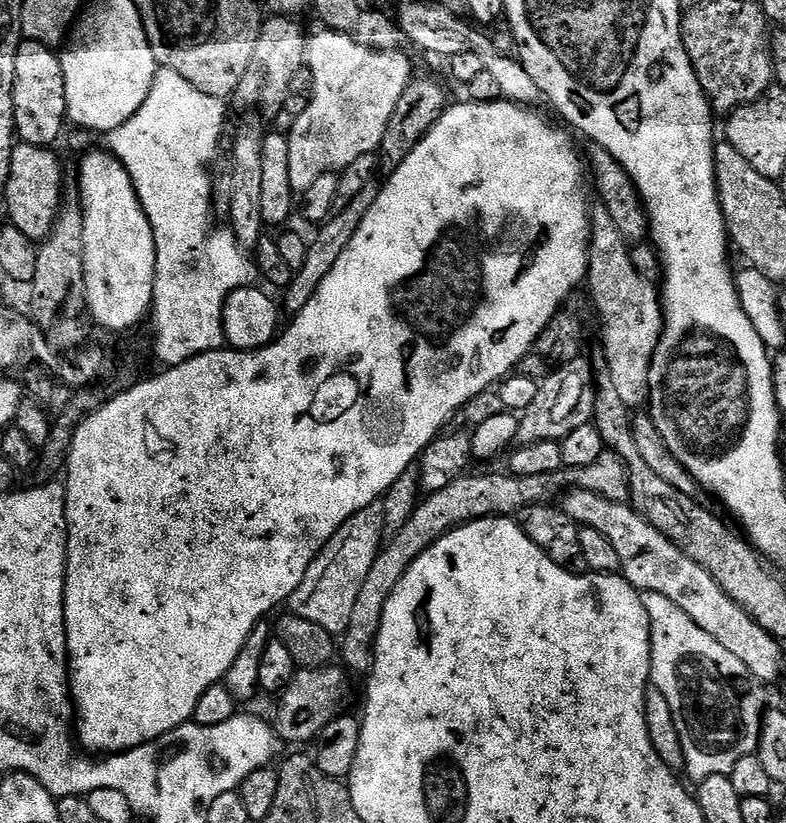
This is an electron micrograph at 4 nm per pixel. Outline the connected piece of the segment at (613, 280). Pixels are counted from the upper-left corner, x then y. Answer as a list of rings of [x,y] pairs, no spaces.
[[[596,202],[591,205],[590,215],[592,218],[592,238],[588,246],[588,275],[586,277],[586,288],[588,284],[587,295],[590,297],[591,307],[596,308],[596,312],[600,315],[600,336],[604,344],[604,352],[608,362],[608,382],[614,385],[617,393],[621,396],[622,402],[628,406],[630,410],[638,410],[636,408],[645,407],[647,405],[649,396],[649,366],[652,362],[653,354],[656,352],[657,344],[660,341],[660,336],[664,332],[664,309],[662,307],[662,296],[658,291],[657,285],[653,281],[642,278],[642,274],[638,274],[638,270],[634,270],[634,262],[632,261],[632,254],[630,245],[622,238],[622,234],[618,234],[618,225],[614,223],[614,218],[610,218],[610,214],[606,211],[606,206],[602,203]]]

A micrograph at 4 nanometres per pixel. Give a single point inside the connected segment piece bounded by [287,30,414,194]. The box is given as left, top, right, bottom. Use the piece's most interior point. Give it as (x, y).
(355, 90)

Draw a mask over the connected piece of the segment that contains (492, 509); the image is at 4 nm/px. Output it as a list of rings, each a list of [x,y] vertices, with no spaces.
[[[606,450],[590,466],[565,467],[554,474],[536,474],[534,478],[522,478],[511,474],[472,475],[459,476],[454,482],[450,482],[450,486],[427,493],[416,505],[406,526],[394,535],[392,541],[385,543],[376,555],[374,566],[370,566],[370,574],[366,574],[366,582],[362,582],[362,590],[358,590],[358,599],[354,602],[354,611],[350,614],[350,626],[346,626],[338,644],[339,659],[344,659],[344,664],[350,671],[371,673],[376,639],[382,626],[382,614],[390,594],[396,588],[396,583],[406,574],[408,567],[447,532],[453,532],[463,524],[487,516],[515,517],[523,508],[533,508],[535,504],[555,501],[556,495],[559,497],[571,488],[590,490],[590,494],[598,494],[615,504],[629,503],[628,467],[624,465],[622,457],[611,450]]]

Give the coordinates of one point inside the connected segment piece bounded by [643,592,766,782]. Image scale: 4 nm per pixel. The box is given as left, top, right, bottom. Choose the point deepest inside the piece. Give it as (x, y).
(718, 706)

